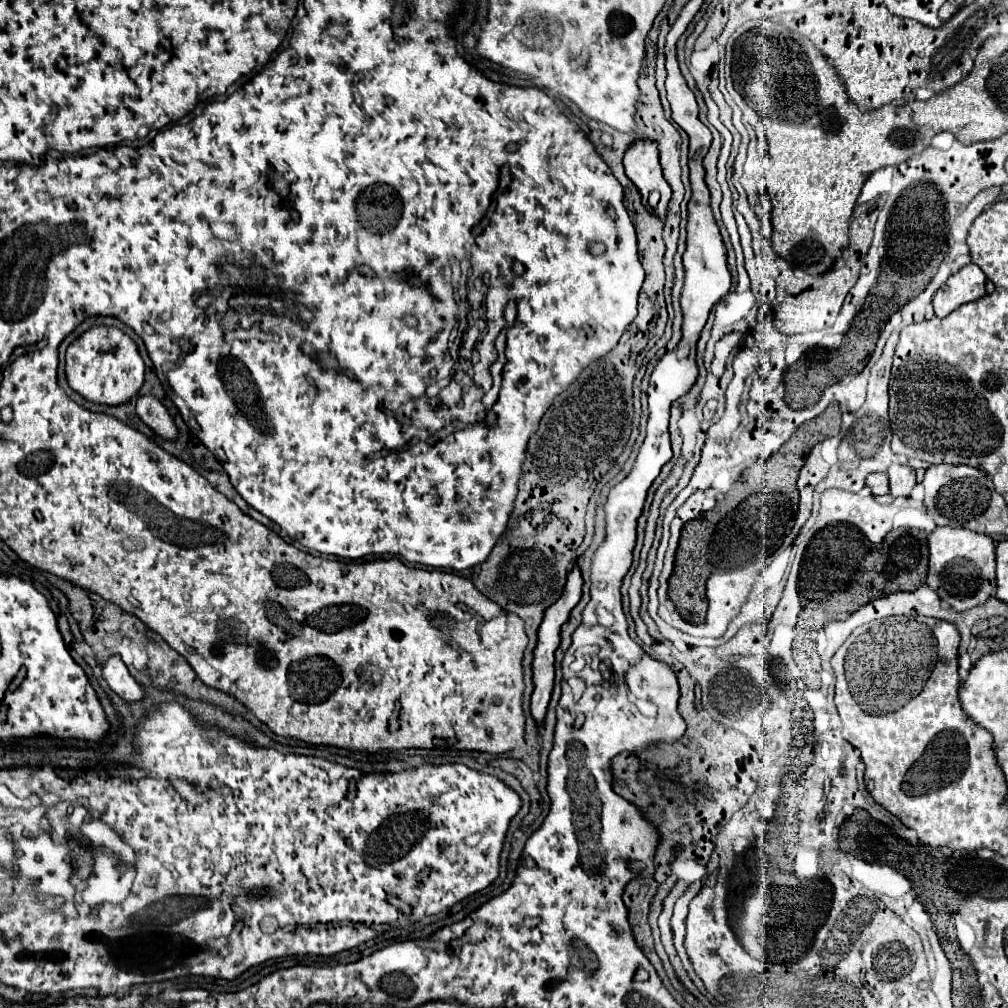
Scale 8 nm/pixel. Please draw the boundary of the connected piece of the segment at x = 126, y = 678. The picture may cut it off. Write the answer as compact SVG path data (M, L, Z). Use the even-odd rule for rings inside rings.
M112 655L102 665L102 677L110 685L114 693L118 693L126 701L140 701L144 697L144 689L134 681L134 677L128 673L128 667L120 659L120 655Z

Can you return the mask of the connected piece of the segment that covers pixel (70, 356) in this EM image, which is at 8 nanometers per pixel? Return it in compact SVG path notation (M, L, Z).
M94 325L88 331L84 331L76 341L70 343L70 347L66 349L66 377L68 377L68 385L80 393L84 399L100 403L100 405L120 405L126 403L128 399L132 399L138 389L144 383L144 361L138 355L138 347L136 343L120 329L116 327L108 327L108 325Z

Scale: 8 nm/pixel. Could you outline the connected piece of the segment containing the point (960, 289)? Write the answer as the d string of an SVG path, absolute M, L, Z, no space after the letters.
M970 263L948 277L948 281L934 295L934 313L938 317L946 317L956 311L960 305L976 301L986 295L986 277L984 271Z

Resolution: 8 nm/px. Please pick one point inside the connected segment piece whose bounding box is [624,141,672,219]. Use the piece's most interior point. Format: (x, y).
(641, 161)

